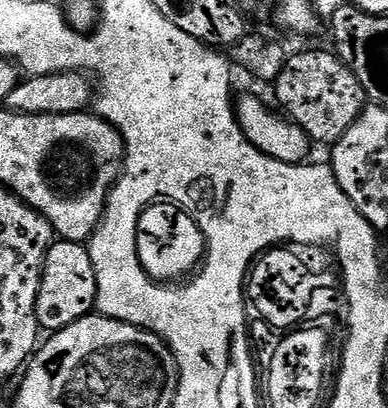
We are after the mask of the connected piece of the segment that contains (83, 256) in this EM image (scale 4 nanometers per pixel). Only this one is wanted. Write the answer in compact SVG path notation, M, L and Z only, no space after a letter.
M64 239L52 244L43 267L41 290L37 294L40 329L44 333L54 334L65 326L73 326L73 322L92 315L96 311L95 299L98 294L97 274L93 270L88 245Z

